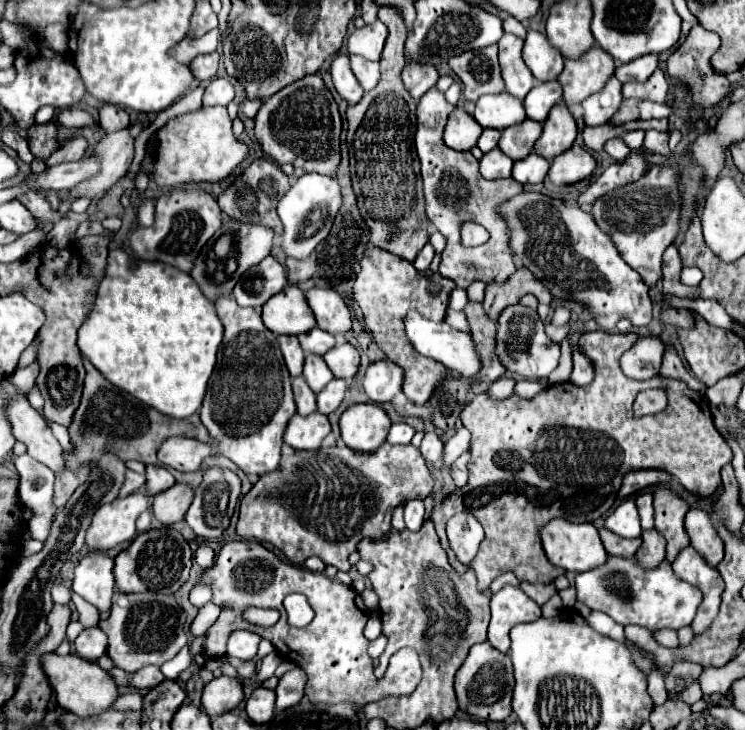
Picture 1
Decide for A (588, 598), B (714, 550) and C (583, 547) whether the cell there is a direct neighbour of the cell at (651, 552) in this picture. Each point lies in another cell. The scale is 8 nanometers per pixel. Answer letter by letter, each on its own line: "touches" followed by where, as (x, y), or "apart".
A: touches (647, 566)
B: apart
C: apart

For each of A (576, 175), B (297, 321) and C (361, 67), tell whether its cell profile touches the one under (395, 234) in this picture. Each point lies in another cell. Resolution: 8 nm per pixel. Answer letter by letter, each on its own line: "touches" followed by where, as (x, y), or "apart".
A: apart
B: apart
C: touches (379, 78)

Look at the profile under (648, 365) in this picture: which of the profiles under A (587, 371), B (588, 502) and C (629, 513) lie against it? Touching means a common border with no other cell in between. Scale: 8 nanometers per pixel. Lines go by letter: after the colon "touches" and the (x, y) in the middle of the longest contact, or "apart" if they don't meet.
A: apart
B: touches (624, 372)
C: apart

